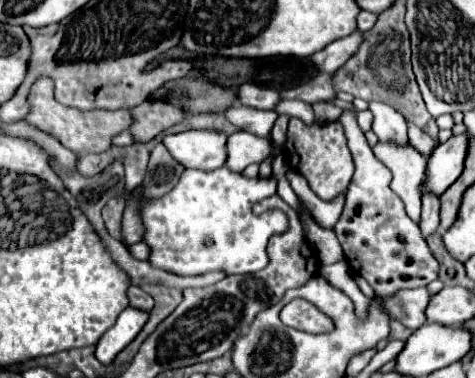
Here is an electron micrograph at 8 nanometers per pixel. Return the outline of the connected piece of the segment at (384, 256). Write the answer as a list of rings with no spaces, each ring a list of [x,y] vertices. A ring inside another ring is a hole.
[[[343,110],[339,122],[345,128],[347,144],[355,162],[355,174],[347,188],[347,202],[335,226],[335,234],[351,270],[363,276],[377,296],[391,296],[401,288],[427,286],[437,278],[439,266],[429,252],[427,242],[419,234],[419,226],[407,216],[401,198],[389,188],[391,172],[375,158],[357,124],[355,110]]]

